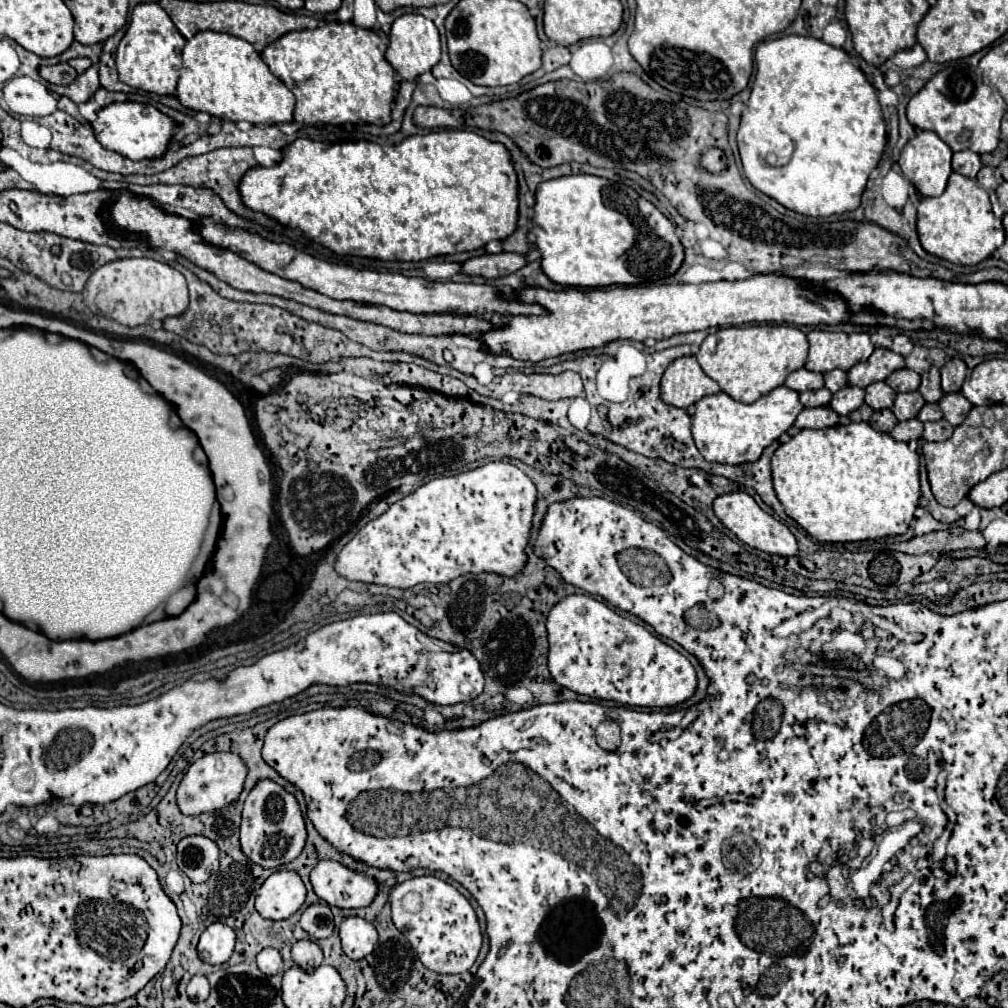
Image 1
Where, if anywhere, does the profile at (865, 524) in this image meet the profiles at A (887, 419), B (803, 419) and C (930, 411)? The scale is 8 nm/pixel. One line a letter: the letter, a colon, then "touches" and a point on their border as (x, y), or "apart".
A: touches (876, 429)
B: touches (820, 428)
C: apart

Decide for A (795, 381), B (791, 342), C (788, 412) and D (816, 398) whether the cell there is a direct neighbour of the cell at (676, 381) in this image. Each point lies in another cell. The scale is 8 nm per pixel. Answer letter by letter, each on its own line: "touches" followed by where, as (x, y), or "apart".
A: apart
B: touches (706, 373)
C: touches (705, 396)
D: apart

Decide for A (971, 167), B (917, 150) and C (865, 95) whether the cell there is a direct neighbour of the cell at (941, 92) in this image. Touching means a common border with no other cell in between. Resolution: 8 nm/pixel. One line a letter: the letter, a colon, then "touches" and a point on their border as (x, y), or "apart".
A: touches (968, 149)
B: touches (938, 136)
C: apart

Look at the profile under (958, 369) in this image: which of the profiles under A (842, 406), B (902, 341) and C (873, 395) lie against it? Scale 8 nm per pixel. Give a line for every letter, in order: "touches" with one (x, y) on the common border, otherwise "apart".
A: apart
B: apart
C: apart

